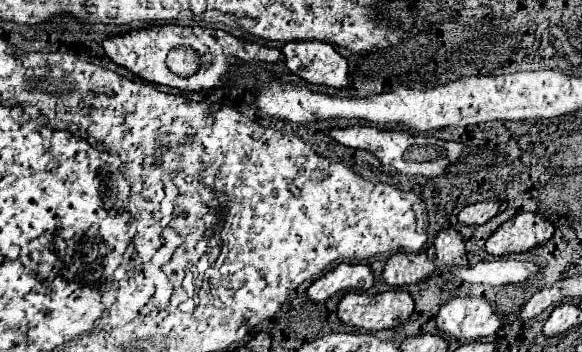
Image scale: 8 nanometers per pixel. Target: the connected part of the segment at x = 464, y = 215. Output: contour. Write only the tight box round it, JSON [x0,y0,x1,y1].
[458,199,500,225]

